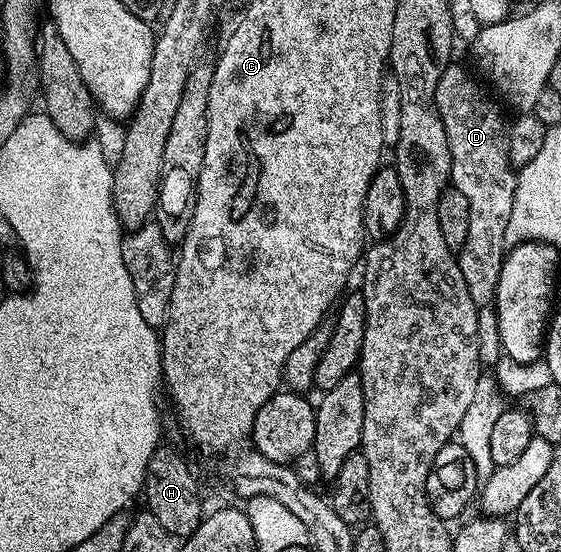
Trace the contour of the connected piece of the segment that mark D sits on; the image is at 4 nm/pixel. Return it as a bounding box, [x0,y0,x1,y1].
[435,63,517,307]

